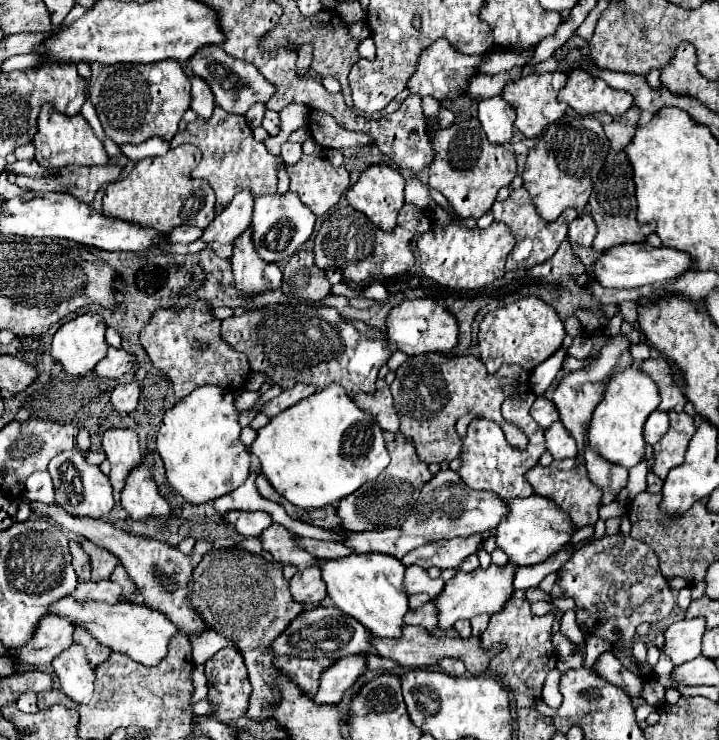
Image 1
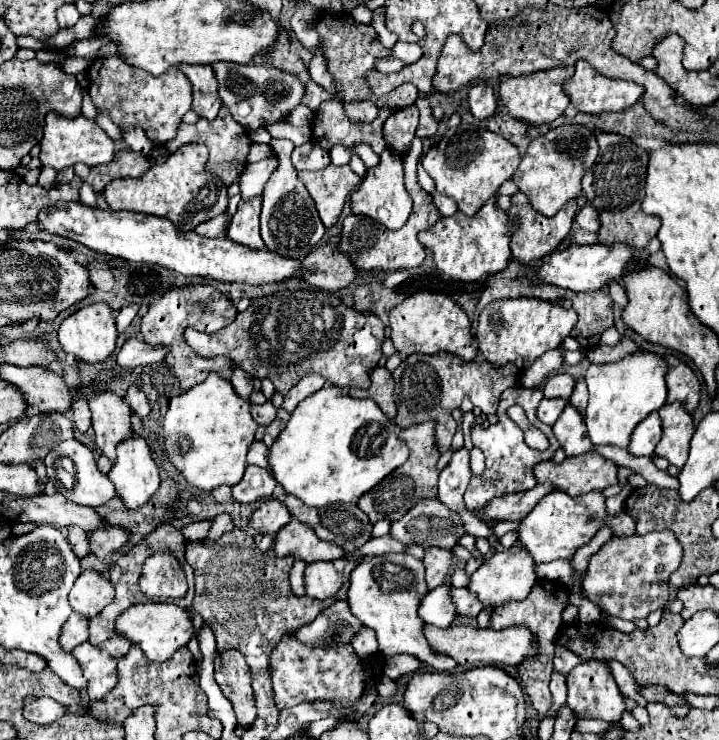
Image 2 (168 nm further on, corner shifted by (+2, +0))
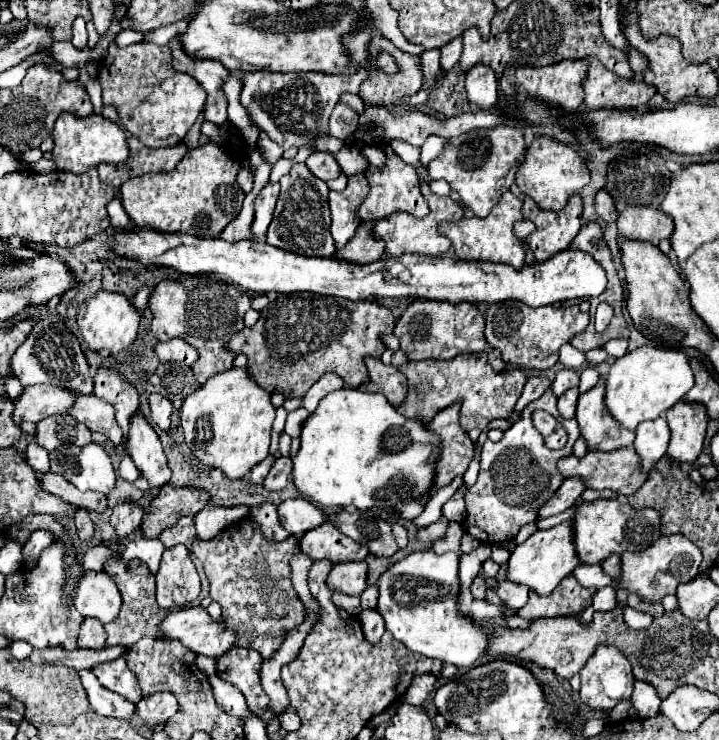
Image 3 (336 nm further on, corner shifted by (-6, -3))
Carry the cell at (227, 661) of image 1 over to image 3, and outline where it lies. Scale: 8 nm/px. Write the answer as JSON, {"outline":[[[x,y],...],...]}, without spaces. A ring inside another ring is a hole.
{"outline":[[[234,648],[224,658],[218,660],[218,674],[244,694],[250,710],[258,718],[268,722],[276,714],[268,706],[270,698],[260,686],[260,666],[262,666],[262,656],[256,654],[256,650]]]}

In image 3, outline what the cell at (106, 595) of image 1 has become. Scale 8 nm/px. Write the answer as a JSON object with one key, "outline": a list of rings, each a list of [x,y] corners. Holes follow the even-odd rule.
{"outline":[[[84,572],[74,606],[84,618],[98,618],[102,624],[106,624],[116,620],[122,606],[122,596],[108,574]]]}

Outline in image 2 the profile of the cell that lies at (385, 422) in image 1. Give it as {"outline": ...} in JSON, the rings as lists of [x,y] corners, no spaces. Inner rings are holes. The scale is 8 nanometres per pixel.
{"outline":[[[374,367],[370,371],[370,381],[372,385],[368,389],[350,389],[348,393],[354,397],[368,397],[374,399],[376,405],[392,419],[396,415],[396,403],[394,403],[394,379],[392,373],[386,367]]]}

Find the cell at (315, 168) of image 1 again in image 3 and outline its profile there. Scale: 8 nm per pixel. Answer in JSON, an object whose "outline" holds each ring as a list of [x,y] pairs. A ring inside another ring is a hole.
{"outline":[[[358,172],[348,178],[348,186],[342,192],[330,190],[328,202],[330,202],[330,212],[332,212],[332,238],[336,242],[336,248],[342,248],[356,232],[360,218],[358,218],[358,208],[368,196],[368,180],[364,172]]]}

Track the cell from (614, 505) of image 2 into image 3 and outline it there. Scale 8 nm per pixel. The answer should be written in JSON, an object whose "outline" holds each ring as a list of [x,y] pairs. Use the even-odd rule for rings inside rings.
{"outline":[[[656,418],[652,422],[642,422],[636,428],[634,450],[640,458],[640,468],[644,474],[650,472],[654,462],[666,454],[666,446],[670,440],[670,429],[664,418]]]}

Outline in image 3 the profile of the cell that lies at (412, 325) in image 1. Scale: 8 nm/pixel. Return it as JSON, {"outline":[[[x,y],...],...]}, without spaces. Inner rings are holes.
{"outline":[[[414,300],[408,304],[406,312],[396,322],[394,334],[400,340],[402,352],[410,360],[450,360],[458,356],[460,352],[486,352],[488,362],[496,372],[504,370],[504,362],[500,358],[500,352],[492,346],[488,346],[484,338],[484,318],[470,302],[458,302],[450,304],[444,300]]]}

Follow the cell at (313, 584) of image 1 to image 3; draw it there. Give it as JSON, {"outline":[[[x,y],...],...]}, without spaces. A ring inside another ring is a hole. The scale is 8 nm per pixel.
{"outline":[[[366,562],[334,564],[328,578],[326,578],[326,586],[332,592],[360,596],[366,588],[366,570],[368,570]]]}

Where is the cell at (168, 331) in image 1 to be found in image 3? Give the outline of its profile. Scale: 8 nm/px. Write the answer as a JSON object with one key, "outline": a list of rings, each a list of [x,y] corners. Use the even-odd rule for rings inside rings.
{"outline":[[[188,278],[188,280],[162,280],[156,284],[150,302],[152,310],[152,334],[158,342],[168,342],[172,338],[182,338],[198,350],[198,360],[190,366],[198,384],[204,384],[214,374],[232,368],[234,354],[224,346],[234,332],[244,328],[244,314],[250,308],[250,296],[238,288],[224,288],[222,282]],[[220,284],[220,286],[218,286]]]}

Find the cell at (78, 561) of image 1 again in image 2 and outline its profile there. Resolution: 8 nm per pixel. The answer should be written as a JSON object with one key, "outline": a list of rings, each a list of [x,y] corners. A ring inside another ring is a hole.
{"outline":[[[76,525],[68,527],[68,543],[72,547],[72,551],[76,553],[78,559],[86,557],[90,553],[90,545],[88,545],[88,533]]]}

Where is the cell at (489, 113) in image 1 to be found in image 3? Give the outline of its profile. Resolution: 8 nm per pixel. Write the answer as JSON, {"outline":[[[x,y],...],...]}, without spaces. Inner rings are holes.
{"outline":[[[474,66],[466,74],[466,92],[468,100],[480,110],[494,110],[498,104],[498,80],[494,70],[488,66]]]}

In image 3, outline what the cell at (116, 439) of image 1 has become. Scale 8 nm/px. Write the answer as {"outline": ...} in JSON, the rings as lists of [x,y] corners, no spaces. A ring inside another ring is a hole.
{"outline":[[[100,368],[98,374],[94,376],[94,394],[114,406],[116,422],[122,428],[124,438],[126,438],[130,418],[138,410],[138,392],[136,392],[136,388],[130,382],[126,382],[118,372]]]}

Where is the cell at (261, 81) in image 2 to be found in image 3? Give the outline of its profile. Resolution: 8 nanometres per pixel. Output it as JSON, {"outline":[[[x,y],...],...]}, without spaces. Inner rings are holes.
{"outline":[[[366,6],[360,10],[360,30],[352,30],[352,34],[344,34],[344,50],[348,50],[348,58],[356,62],[356,72],[352,74],[316,74],[316,72],[248,72],[242,76],[242,92],[240,92],[240,104],[248,110],[252,122],[264,130],[274,142],[290,142],[290,146],[304,146],[320,136],[320,142],[328,144],[316,144],[316,150],[336,154],[344,140],[326,136],[328,132],[328,116],[332,108],[338,104],[338,98],[342,92],[358,92],[360,82],[366,78],[366,48],[372,38],[372,24],[370,24],[370,12]]]}

